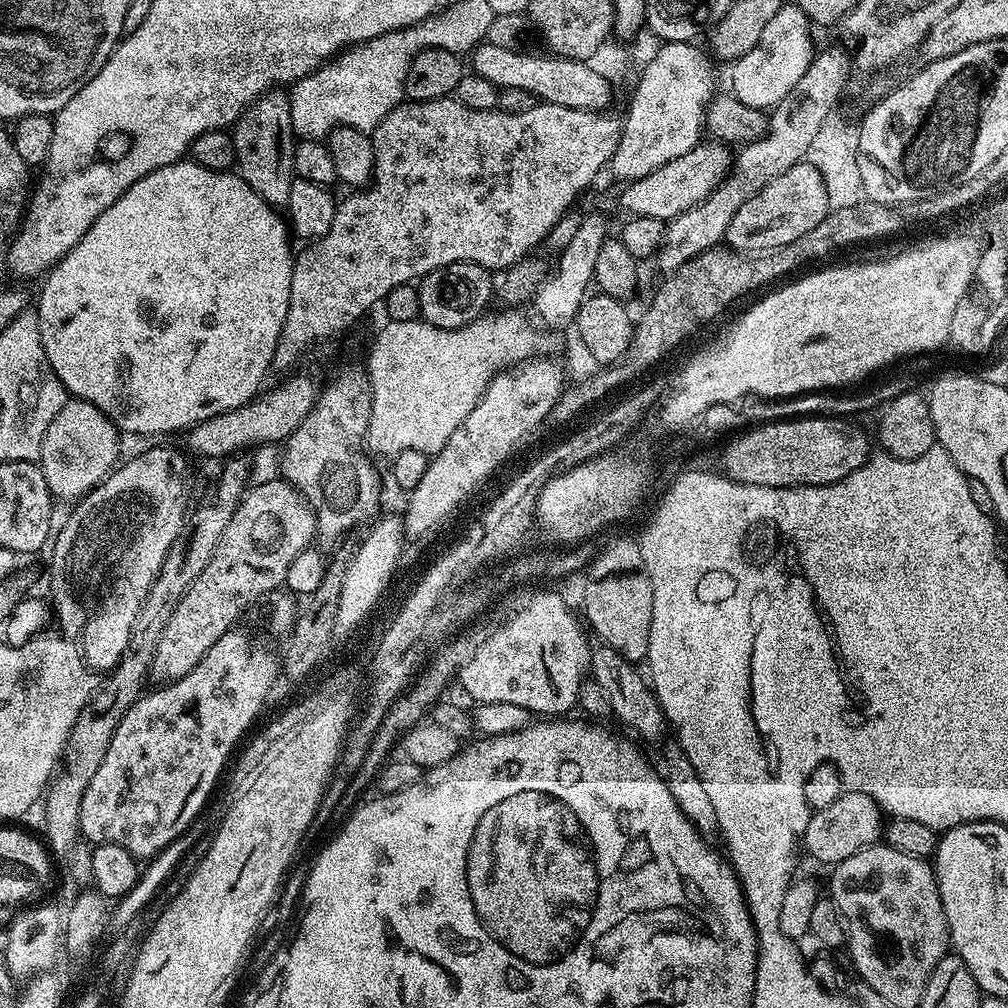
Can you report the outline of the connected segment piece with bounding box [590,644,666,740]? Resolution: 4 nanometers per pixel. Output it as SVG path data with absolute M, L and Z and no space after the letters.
M600 644L592 654L590 677L607 693L612 715L616 720L620 719L630 731L637 732L644 740L660 740L664 736L664 728L666 729L664 711L661 710L658 698L652 691L645 673L640 673L636 668L639 667L633 661L618 654L608 644Z

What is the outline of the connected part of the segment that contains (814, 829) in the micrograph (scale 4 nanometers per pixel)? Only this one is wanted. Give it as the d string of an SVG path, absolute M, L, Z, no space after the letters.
M845 790L838 798L838 802L826 806L826 810L812 813L804 831L802 848L803 851L808 851L818 863L835 866L846 858L858 854L858 850L877 843L881 839L885 823L885 813L881 812L874 798L861 792Z

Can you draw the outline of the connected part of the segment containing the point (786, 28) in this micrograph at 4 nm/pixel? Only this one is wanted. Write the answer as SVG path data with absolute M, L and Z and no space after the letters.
M786 2L770 18L757 45L733 61L731 93L744 105L755 108L770 110L779 105L806 73L816 53L810 30L812 24L805 12L794 2Z

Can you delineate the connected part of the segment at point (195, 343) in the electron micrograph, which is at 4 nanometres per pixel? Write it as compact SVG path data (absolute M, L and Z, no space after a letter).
M185 158L170 166L162 166L146 174L146 178L134 182L134 186L130 186L130 190L126 190L122 198L118 198L118 202L114 202L114 206L105 210L94 226L86 230L78 246L74 246L74 250L64 255L55 268L43 277L44 289L40 292L40 301L34 304L34 311L38 318L38 330L42 334L42 350L46 350L46 358L62 382L64 391L69 397L98 406L98 410L110 418L115 428L132 436L183 433L206 418L226 414L255 400L261 391L260 383L264 375L269 375L274 346L278 346L278 338L286 322L294 259L294 248L288 245L288 236L290 228L285 217L254 194L254 190L250 190L247 182L235 171L210 170L191 158Z

